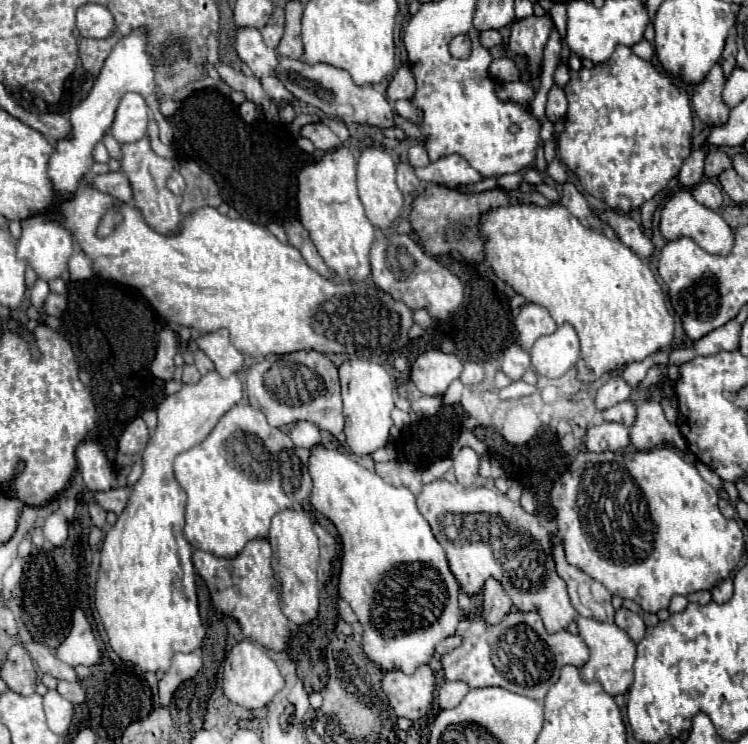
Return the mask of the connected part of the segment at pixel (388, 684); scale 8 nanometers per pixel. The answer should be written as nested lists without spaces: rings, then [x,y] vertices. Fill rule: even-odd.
[[[420,665],[412,675],[398,669],[388,671],[382,679],[382,691],[398,717],[416,721],[432,709],[434,671],[428,665]]]

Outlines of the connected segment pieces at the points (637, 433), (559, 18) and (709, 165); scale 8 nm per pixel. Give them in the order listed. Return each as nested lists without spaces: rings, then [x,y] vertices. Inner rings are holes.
[[[642,401],[636,407],[636,421],[630,427],[630,441],[636,449],[652,449],[664,443],[686,451],[686,439],[680,435],[678,427],[668,423],[658,401]]]
[[[556,3],[556,5],[550,9],[550,15],[552,15],[554,25],[556,25],[556,29],[558,29],[562,41],[564,41],[564,33],[566,33],[566,7],[564,7],[562,3]]]
[[[712,149],[706,157],[706,165],[704,165],[704,173],[706,177],[718,177],[724,169],[732,167],[732,159],[722,151],[722,149]]]

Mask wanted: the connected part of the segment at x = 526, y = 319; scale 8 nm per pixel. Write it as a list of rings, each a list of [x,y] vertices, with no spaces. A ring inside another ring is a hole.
[[[536,303],[522,305],[518,317],[514,319],[514,327],[518,331],[518,341],[524,349],[530,349],[538,337],[556,331],[556,323],[550,317],[550,311]]]

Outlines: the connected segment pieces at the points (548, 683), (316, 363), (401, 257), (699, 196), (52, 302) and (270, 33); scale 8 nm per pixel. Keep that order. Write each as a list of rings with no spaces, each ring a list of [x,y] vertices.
[[[478,605],[476,611],[460,617],[456,635],[462,637],[462,643],[444,653],[440,665],[448,681],[466,681],[472,689],[496,685],[542,701],[548,689],[558,681],[564,665],[582,667],[588,661],[588,645],[580,635],[568,631],[546,633],[540,615],[534,611],[508,613],[500,623],[486,625],[482,619],[482,605]]]
[[[296,351],[290,355],[268,355],[264,361],[254,363],[246,373],[246,393],[248,401],[254,409],[262,411],[270,425],[286,427],[298,421],[312,421],[322,431],[330,435],[340,435],[344,429],[344,413],[342,413],[342,399],[340,399],[340,381],[338,381],[338,367],[336,363],[322,353],[316,351]]]
[[[384,235],[374,241],[370,249],[372,281],[394,299],[402,299],[410,309],[426,307],[434,319],[446,319],[464,301],[464,287],[456,275],[442,267],[436,259],[426,255],[410,235]]]
[[[702,181],[702,183],[694,185],[694,187],[690,189],[690,193],[694,195],[694,199],[696,199],[698,203],[702,203],[702,205],[708,207],[708,209],[720,209],[722,203],[724,203],[720,187],[718,187],[716,183],[712,183],[712,181]]]
[[[48,293],[46,301],[44,301],[44,315],[60,317],[64,309],[66,309],[66,299],[62,295],[58,295],[58,293]]]
[[[266,25],[266,27],[262,29],[264,43],[266,43],[268,47],[272,47],[272,49],[276,49],[276,47],[278,47],[278,43],[280,43],[282,35],[284,35],[284,27],[280,27],[280,25]]]

